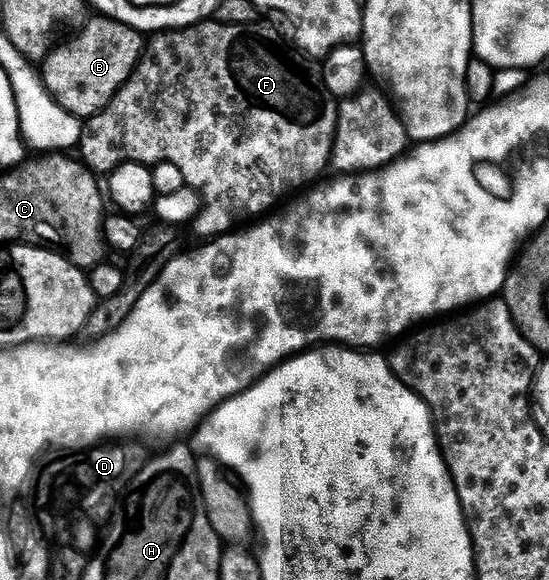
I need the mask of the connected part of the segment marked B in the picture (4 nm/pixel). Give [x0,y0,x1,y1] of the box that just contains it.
[43,18,147,121]

